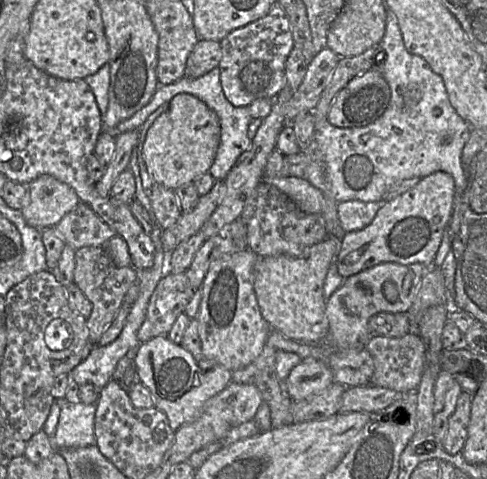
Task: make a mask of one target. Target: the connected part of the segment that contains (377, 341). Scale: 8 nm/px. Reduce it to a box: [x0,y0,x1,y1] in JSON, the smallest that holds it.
[365,332,425,394]

